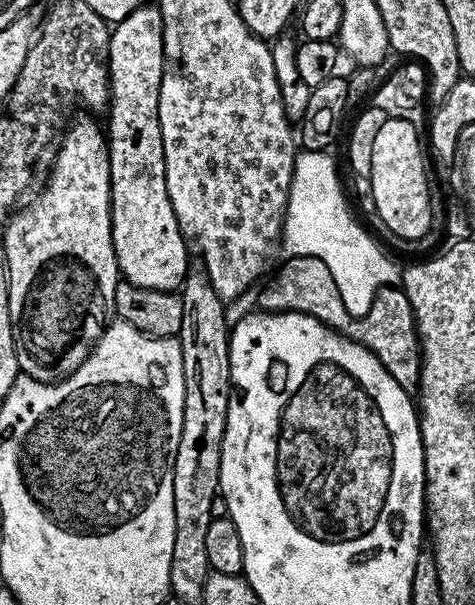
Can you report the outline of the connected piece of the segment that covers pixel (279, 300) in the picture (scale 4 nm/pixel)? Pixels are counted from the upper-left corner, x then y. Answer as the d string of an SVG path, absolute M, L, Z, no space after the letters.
M317 256L287 257L274 278L257 291L257 307L266 312L298 312L318 318L335 332L367 346L380 362L390 371L394 380L408 393L417 391L420 383L419 336L410 300L401 287L388 285L380 287L370 304L370 310L362 317L356 317L346 310L338 291L338 284L326 266Z

